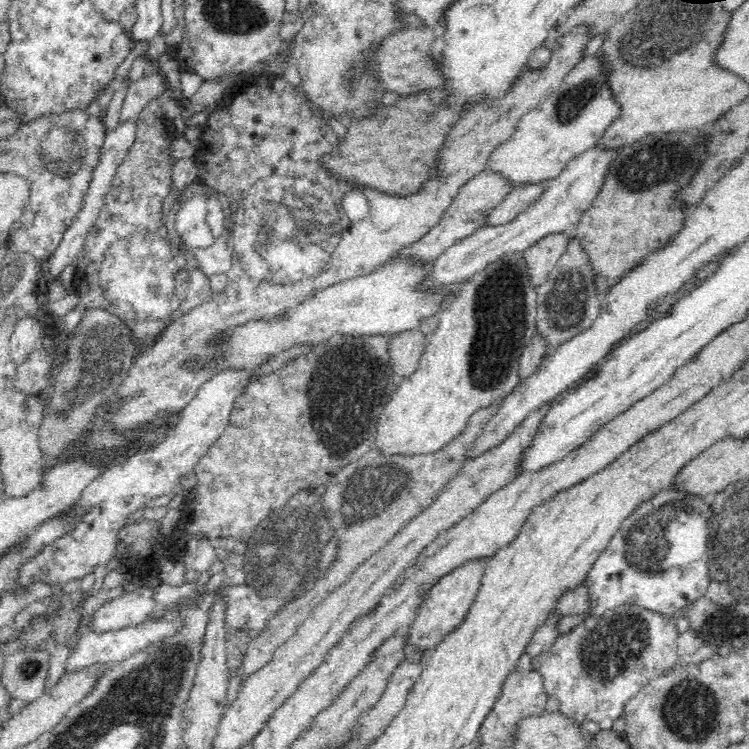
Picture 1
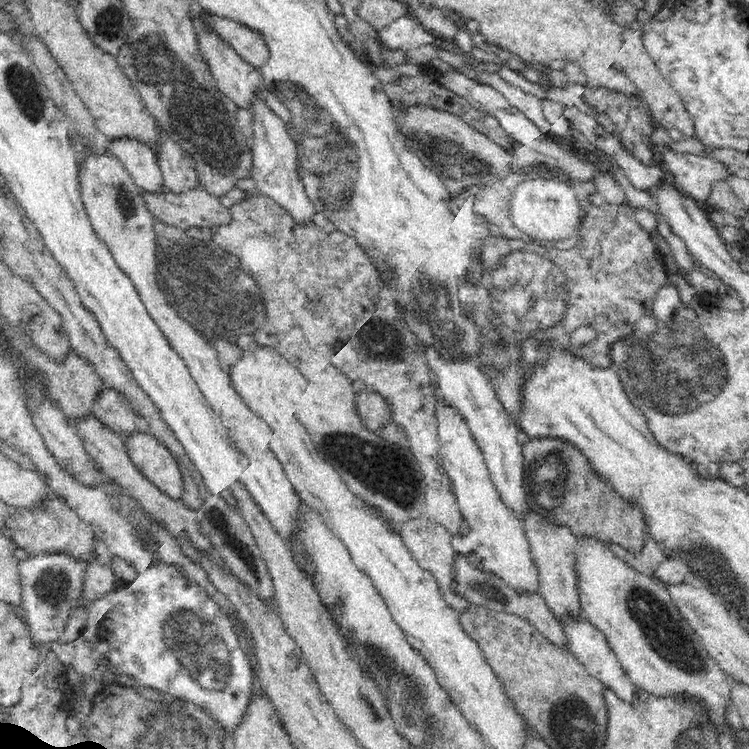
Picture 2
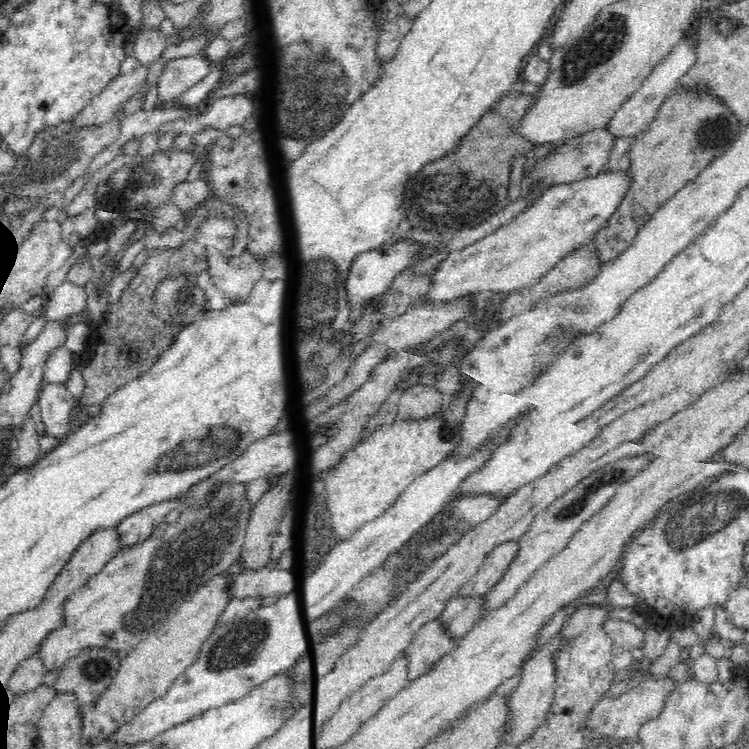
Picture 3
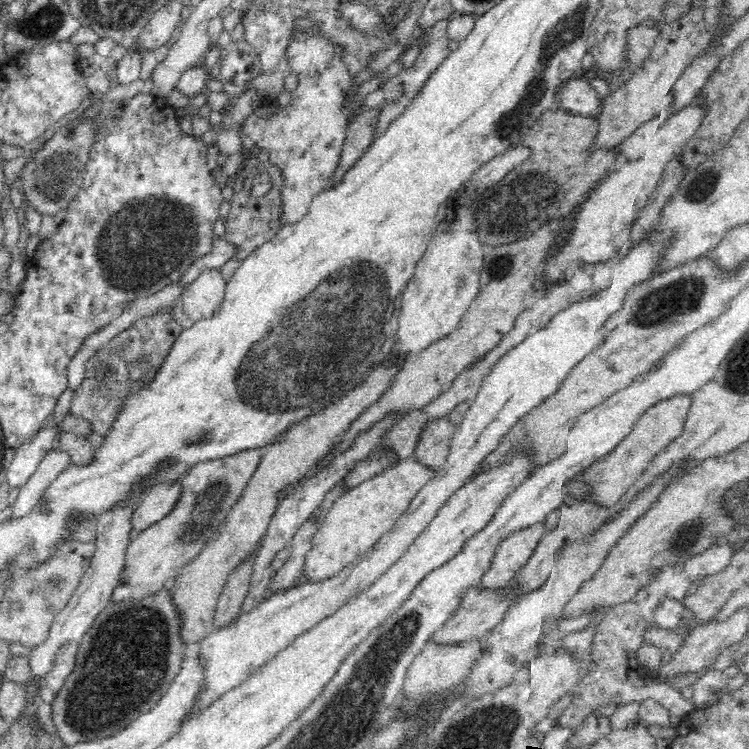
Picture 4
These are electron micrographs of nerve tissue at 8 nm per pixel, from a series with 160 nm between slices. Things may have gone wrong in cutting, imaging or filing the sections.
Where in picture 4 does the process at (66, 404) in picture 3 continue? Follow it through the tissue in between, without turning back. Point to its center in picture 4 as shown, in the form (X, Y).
(26, 459)

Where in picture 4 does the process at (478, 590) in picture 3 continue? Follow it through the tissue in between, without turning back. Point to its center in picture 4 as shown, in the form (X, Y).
(511, 555)

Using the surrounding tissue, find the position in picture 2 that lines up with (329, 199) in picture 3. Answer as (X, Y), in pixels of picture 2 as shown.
(558, 378)

